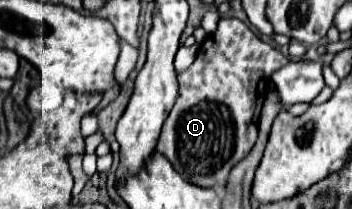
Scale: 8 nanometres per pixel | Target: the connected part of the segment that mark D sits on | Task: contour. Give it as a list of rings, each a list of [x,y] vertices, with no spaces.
[[[220,18],[216,32],[206,36],[200,46],[200,54],[194,64],[178,74],[178,98],[164,122],[158,150],[170,160],[174,170],[194,186],[224,190],[224,182],[236,166],[254,146],[258,134],[258,118],[264,102],[264,90],[270,82],[270,76],[288,64],[288,58],[274,46],[262,42],[242,20],[238,18]]]

